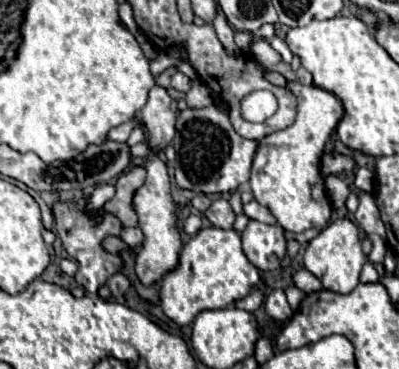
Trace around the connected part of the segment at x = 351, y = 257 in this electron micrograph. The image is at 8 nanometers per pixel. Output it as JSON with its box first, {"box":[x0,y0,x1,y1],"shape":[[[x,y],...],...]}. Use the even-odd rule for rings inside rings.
{"box":[304,219,368,293],"shape":[[[338,219],[330,223],[320,231],[318,237],[308,243],[308,249],[304,253],[304,267],[322,281],[324,289],[334,293],[352,293],[360,283],[360,271],[366,261],[368,257],[362,253],[358,227],[350,219]]]}

